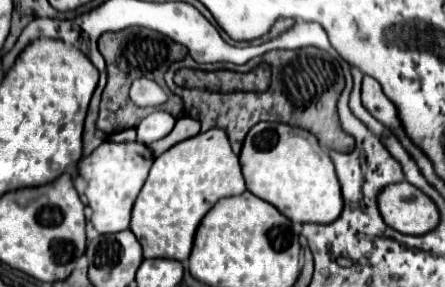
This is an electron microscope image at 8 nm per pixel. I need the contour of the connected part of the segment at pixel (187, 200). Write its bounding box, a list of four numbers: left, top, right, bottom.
[130,129,246,261]

